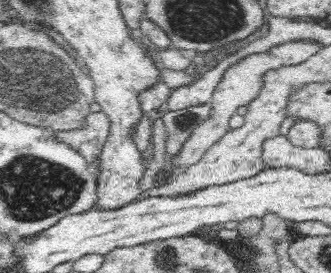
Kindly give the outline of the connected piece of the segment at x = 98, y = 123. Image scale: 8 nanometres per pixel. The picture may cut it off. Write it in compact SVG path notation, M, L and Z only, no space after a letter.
M104 111L90 113L86 117L86 126L82 130L59 131L57 139L77 150L90 163L101 156L102 146L110 132L110 119Z

